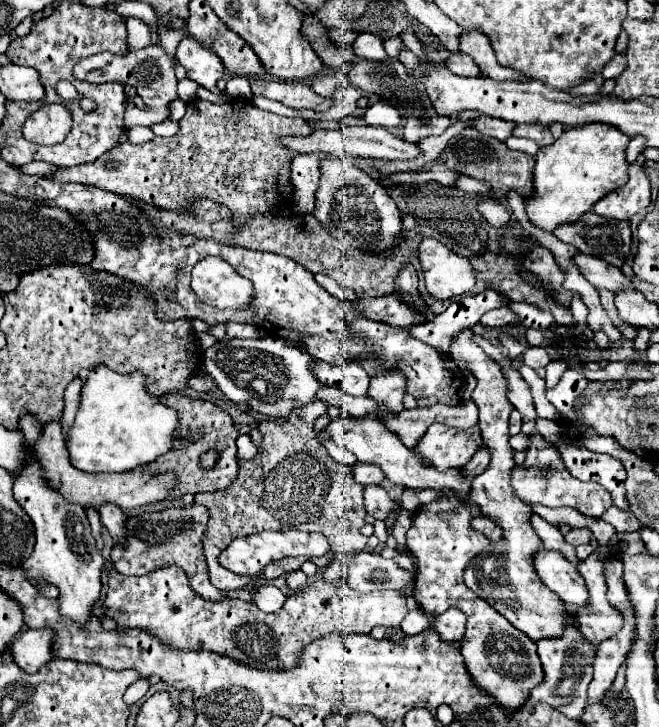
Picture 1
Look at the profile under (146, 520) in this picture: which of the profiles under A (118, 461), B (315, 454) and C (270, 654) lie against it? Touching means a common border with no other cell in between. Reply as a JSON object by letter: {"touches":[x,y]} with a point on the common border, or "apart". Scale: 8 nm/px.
{"A":"apart","B":{"touches":[203,551]},"C":{"touches":[167,567]}}

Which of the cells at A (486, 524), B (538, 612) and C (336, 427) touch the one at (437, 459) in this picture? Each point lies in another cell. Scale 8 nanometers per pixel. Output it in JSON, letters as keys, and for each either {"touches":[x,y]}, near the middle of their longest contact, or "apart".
{"A":"apart","B":{"touches":[480,435]},"C":{"touches":[445,469]}}

